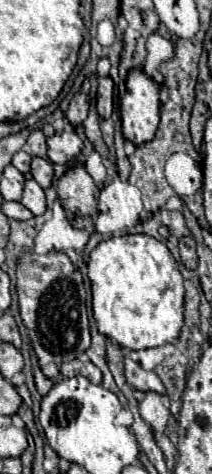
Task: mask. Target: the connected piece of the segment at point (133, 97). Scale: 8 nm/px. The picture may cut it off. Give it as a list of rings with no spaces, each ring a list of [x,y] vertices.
[[[133,71],[127,77],[127,93],[121,99],[121,125],[123,125],[123,137],[131,141],[133,145],[143,145],[153,141],[159,125],[159,85],[149,79],[143,71]]]

